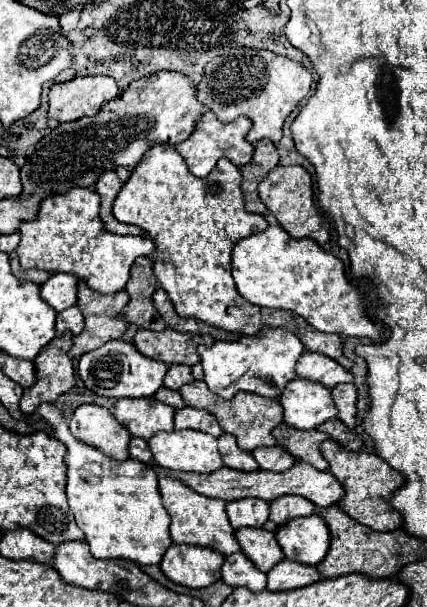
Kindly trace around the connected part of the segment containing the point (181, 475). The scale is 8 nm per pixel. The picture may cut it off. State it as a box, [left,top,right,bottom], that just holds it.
[154,462,344,508]

